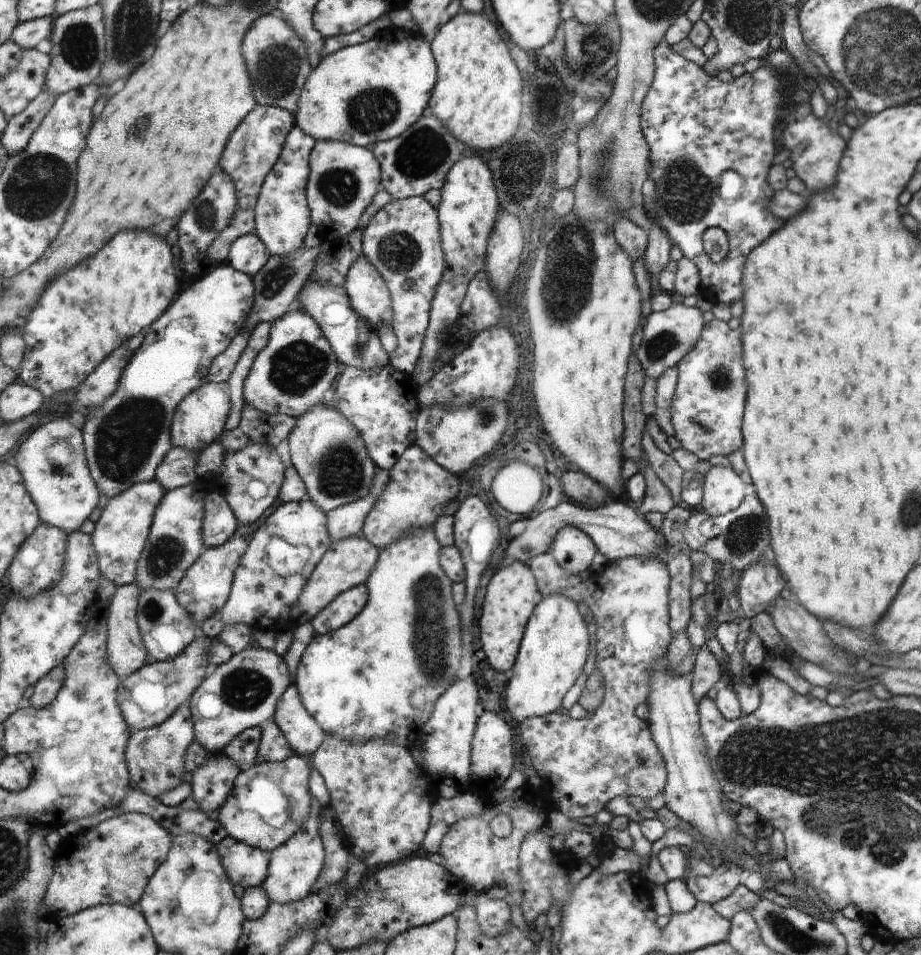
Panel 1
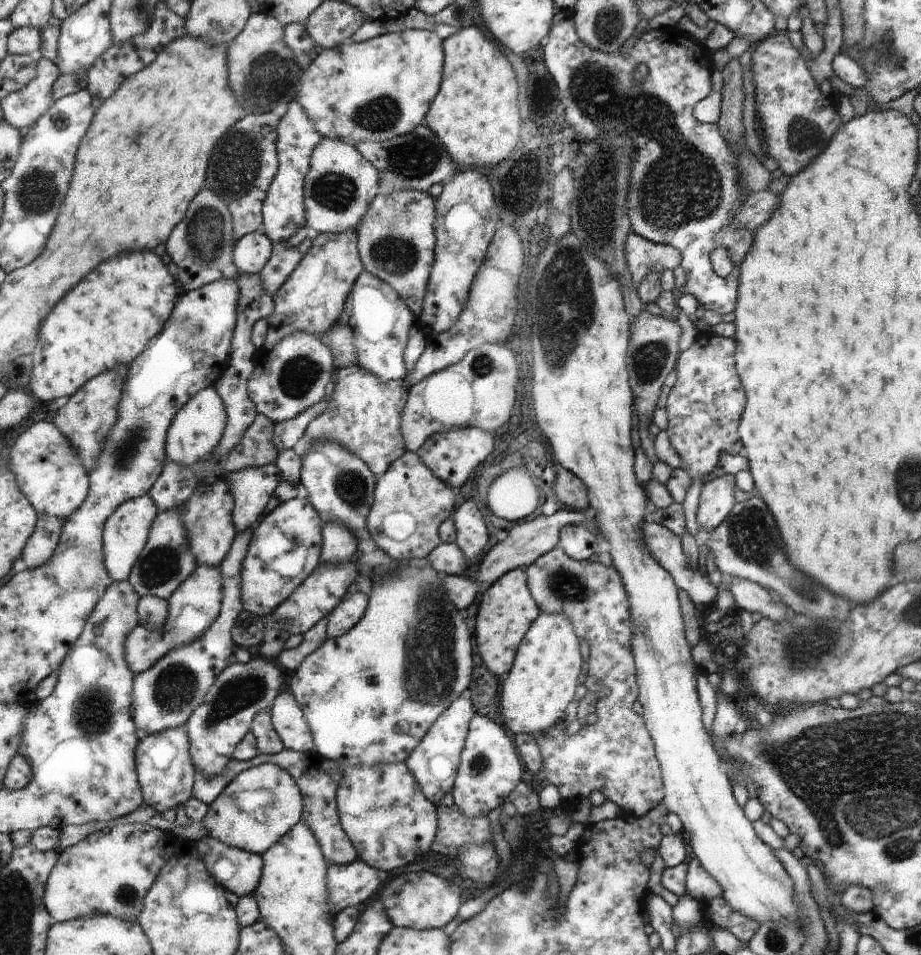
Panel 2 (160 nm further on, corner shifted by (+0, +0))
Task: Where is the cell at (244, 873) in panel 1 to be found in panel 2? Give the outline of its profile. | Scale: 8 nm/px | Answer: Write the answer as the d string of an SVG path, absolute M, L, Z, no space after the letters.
M212 835L200 839L198 849L214 878L241 898L254 894L260 886L264 870L261 855L226 844Z

